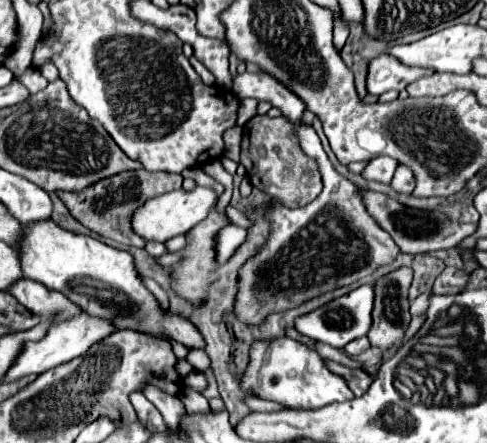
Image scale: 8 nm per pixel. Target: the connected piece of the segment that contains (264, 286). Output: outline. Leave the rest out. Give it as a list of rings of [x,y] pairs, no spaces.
[[[261,71],[237,75],[233,79],[233,91],[239,99],[253,97],[257,101],[269,101],[273,107],[281,109],[283,117],[295,127],[299,147],[305,155],[317,161],[323,179],[321,195],[305,207],[287,209],[277,199],[271,199],[269,203],[267,217],[273,223],[271,231],[257,253],[249,257],[237,273],[239,289],[233,311],[237,311],[237,319],[241,319],[241,323],[249,323],[249,327],[253,327],[277,311],[295,309],[319,295],[347,287],[375,273],[379,267],[397,259],[399,247],[393,243],[393,237],[377,225],[369,211],[365,211],[365,189],[337,173],[323,151],[319,135],[303,121],[305,103],[297,95]]]

